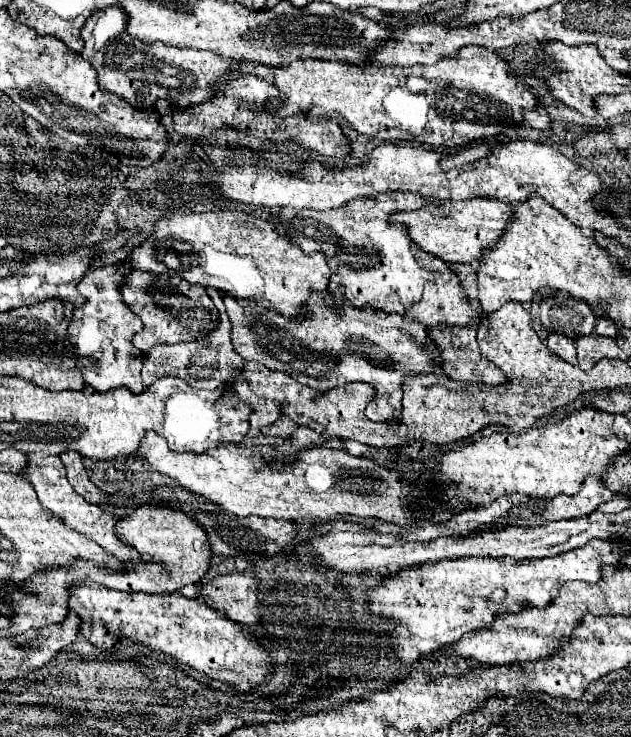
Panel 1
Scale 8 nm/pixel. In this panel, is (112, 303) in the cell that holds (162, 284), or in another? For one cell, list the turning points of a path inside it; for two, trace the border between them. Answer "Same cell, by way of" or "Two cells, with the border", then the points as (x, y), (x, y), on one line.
Two cells, with the border (130, 270), (130, 273), (125, 275), (124, 281), (119, 285), (119, 293), (123, 301), (128, 305), (128, 308), (142, 322)

